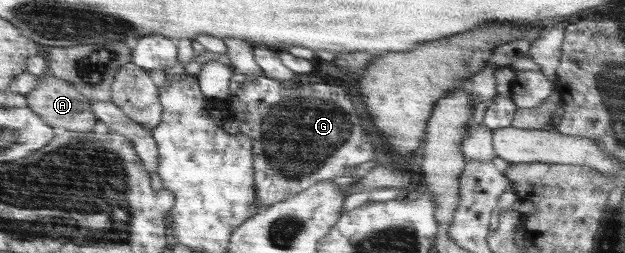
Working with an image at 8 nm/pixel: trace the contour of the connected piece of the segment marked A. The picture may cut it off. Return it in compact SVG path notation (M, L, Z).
M50 74L44 75L38 86L26 94L28 108L44 118L45 122L56 129L88 133L94 131L97 118L91 110L91 102L86 95L77 90L71 83Z

